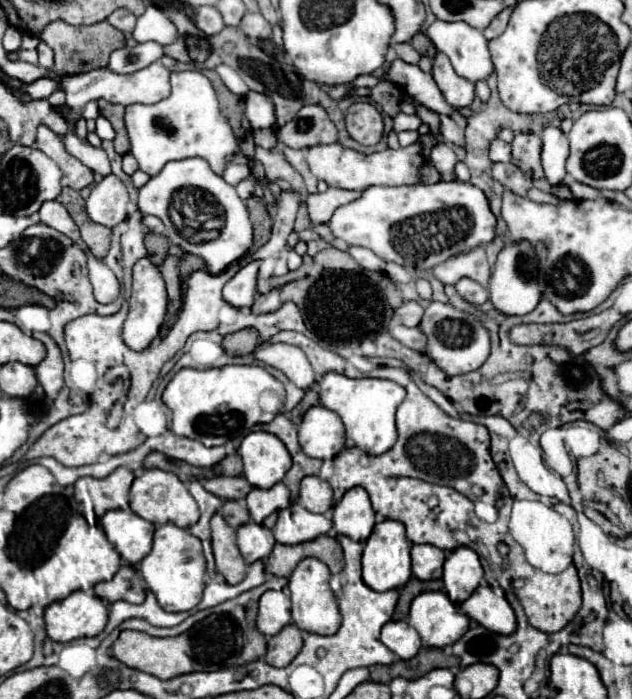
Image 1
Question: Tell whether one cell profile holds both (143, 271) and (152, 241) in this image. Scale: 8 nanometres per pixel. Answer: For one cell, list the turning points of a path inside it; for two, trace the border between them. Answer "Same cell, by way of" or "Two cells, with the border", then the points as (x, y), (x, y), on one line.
Two cells, with the border (147, 256), (156, 266), (159, 267)

